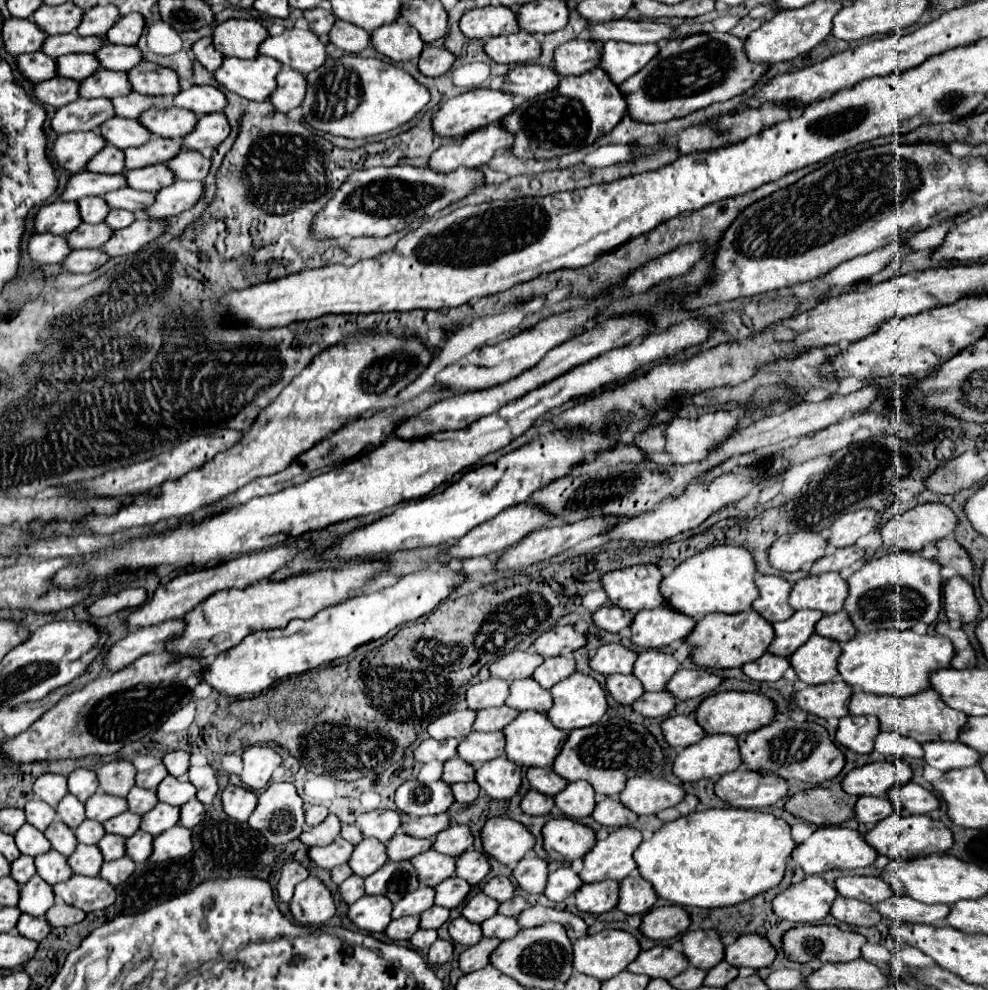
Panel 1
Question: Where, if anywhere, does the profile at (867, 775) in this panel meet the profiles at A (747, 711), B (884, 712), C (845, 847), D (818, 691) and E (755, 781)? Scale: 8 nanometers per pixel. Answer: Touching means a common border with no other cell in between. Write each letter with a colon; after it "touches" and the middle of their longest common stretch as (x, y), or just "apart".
A: apart
B: apart
C: apart
D: apart
E: apart

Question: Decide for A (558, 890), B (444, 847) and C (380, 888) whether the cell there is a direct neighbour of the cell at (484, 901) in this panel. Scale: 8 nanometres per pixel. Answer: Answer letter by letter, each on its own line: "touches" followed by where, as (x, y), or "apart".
A: apart
B: apart
C: apart

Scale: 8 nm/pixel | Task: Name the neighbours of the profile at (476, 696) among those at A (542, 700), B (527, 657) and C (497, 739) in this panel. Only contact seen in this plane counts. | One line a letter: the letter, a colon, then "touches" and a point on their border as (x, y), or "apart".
A: touches (508, 693)
B: touches (501, 678)
C: apart

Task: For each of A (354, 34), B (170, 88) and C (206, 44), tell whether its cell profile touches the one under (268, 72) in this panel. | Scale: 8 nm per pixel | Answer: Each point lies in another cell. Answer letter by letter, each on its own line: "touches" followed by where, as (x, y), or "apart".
A: apart
B: apart
C: touches (220, 66)

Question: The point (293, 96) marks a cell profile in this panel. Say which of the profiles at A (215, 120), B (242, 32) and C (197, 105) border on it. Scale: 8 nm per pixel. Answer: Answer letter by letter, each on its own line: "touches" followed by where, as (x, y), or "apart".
A: apart
B: apart
C: apart

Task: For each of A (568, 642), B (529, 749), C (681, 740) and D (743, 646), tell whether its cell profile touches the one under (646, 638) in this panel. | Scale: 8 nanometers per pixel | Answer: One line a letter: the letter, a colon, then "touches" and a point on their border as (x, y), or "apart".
A: apart
B: apart
C: apart
D: touches (692, 630)

